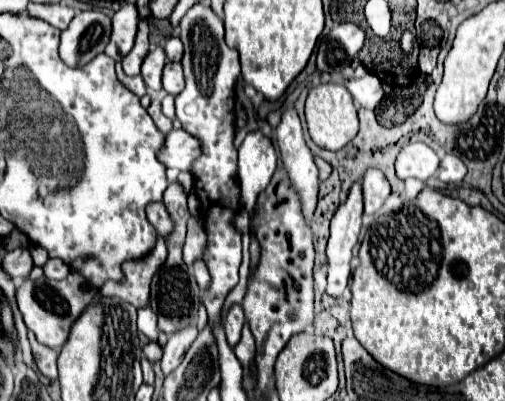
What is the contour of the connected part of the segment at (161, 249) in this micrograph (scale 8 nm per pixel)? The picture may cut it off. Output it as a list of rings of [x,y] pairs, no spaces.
[[[157,236],[153,250],[149,254],[145,254],[145,258],[137,258],[137,262],[129,260],[129,262],[125,262],[125,266],[121,266],[121,270],[125,274],[125,278],[121,278],[121,282],[105,282],[99,292],[103,296],[123,298],[125,302],[133,304],[135,308],[147,306],[151,278],[157,272],[157,268],[165,262],[165,258],[167,258],[165,240],[161,236]]]

